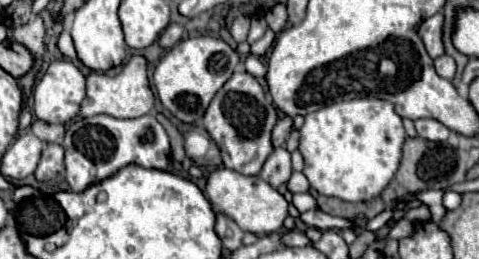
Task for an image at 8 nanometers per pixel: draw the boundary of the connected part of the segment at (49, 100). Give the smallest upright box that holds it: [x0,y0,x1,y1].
[34,61,86,123]

